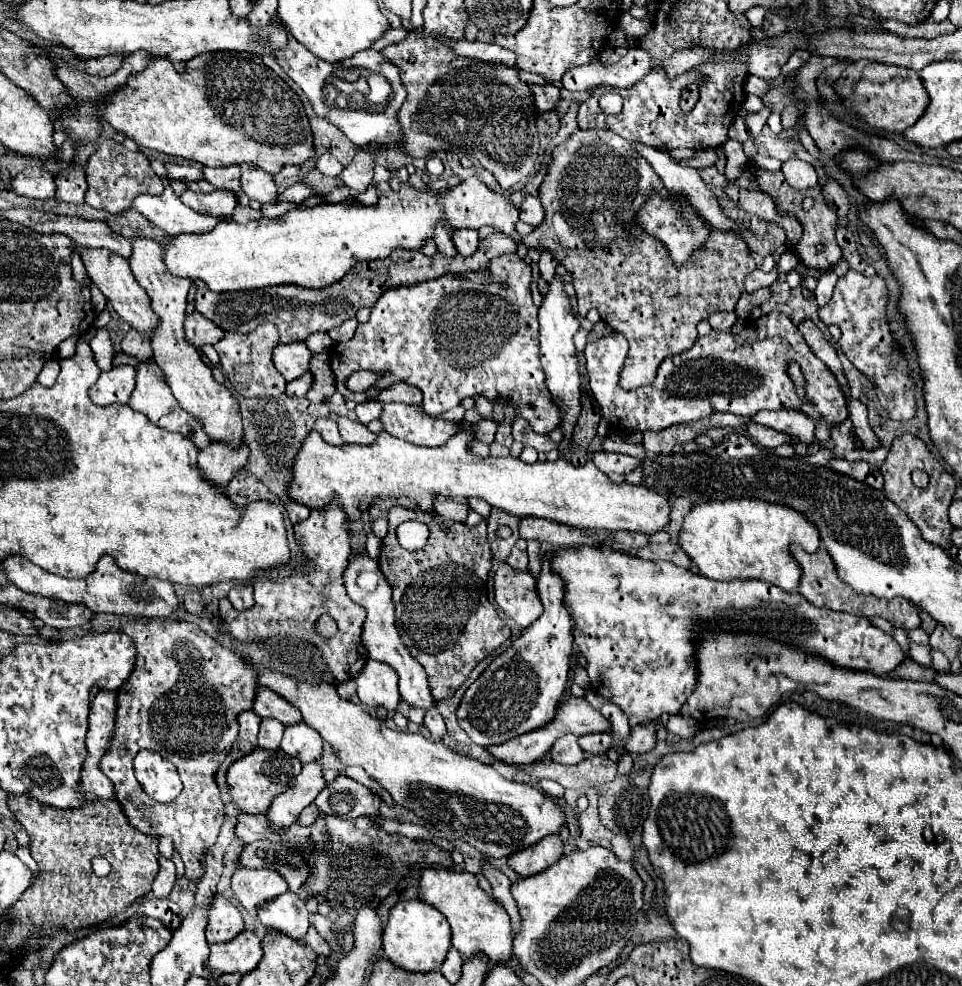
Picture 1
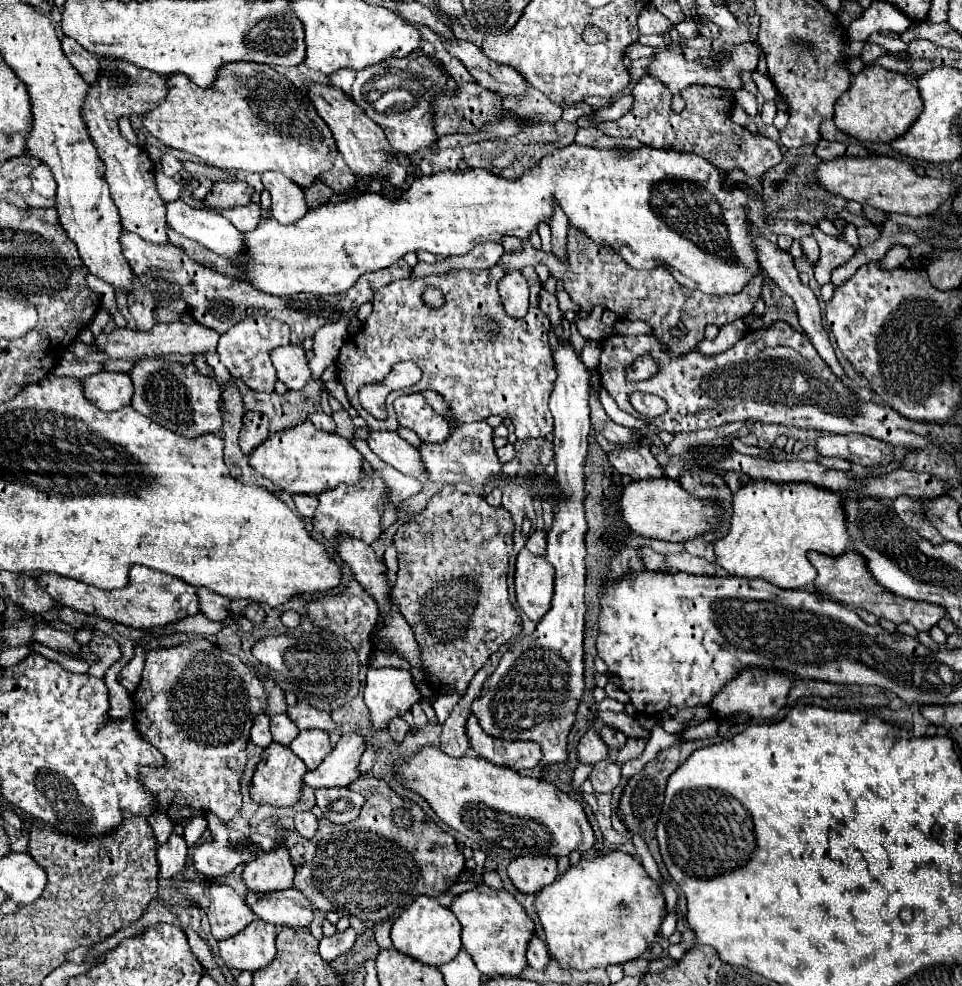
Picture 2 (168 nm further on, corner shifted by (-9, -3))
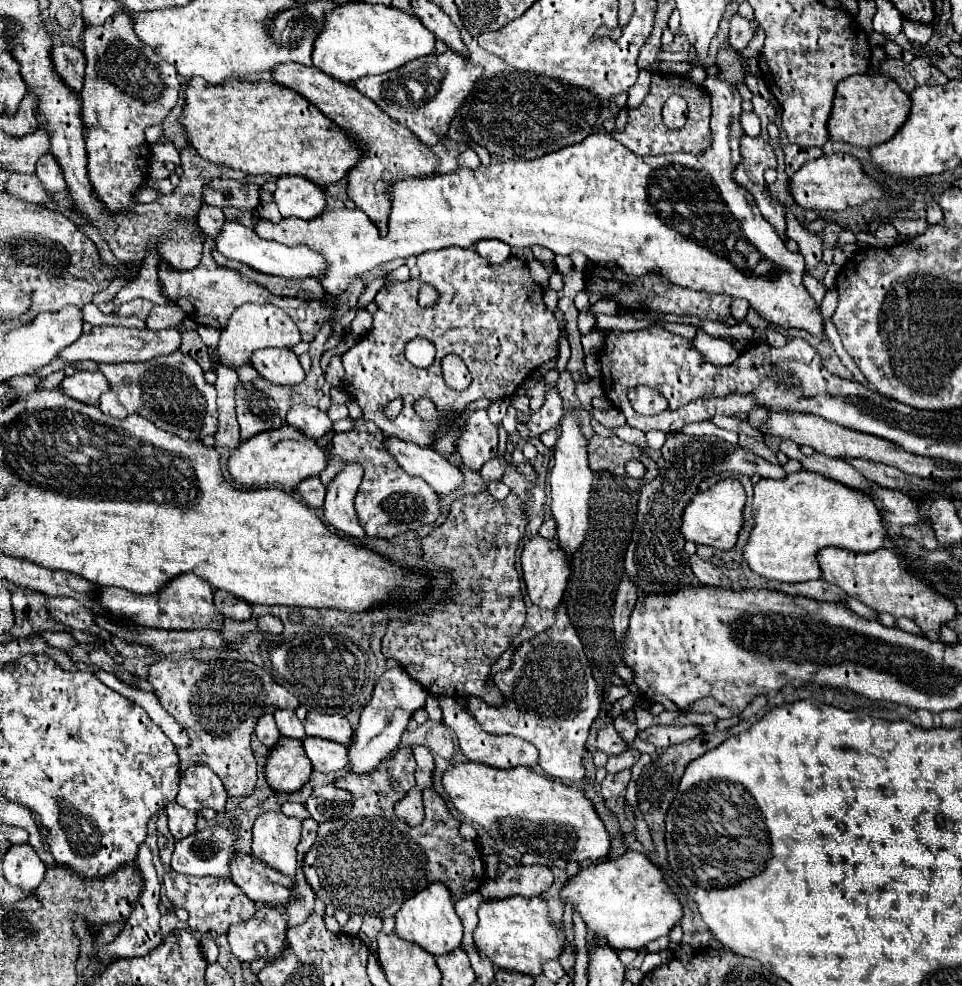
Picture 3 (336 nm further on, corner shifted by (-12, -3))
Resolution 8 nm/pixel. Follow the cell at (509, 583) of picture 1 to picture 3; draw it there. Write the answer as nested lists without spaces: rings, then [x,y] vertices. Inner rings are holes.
[[[535,534],[533,538],[529,538],[521,554],[521,564],[523,564],[523,578],[527,584],[527,594],[531,602],[537,604],[539,608],[557,608],[563,602],[565,590],[571,578],[571,560],[557,544],[557,538],[549,540],[549,538],[543,538],[541,534]]]

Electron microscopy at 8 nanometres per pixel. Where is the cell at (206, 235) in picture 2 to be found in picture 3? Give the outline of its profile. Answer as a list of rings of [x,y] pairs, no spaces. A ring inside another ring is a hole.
[[[227,220],[223,224],[221,232],[215,236],[215,242],[217,242],[217,250],[223,256],[237,260],[237,262],[243,262],[261,274],[281,276],[281,278],[289,278],[289,280],[303,280],[303,278],[321,280],[327,274],[327,262],[325,262],[323,254],[309,248],[307,244],[287,246],[287,244],[279,244],[275,240],[263,240],[251,228],[239,224],[235,220]]]

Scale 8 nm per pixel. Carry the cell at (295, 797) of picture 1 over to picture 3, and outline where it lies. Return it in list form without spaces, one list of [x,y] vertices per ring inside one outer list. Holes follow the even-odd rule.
[[[399,666],[387,670],[377,682],[377,686],[373,688],[373,696],[369,704],[361,712],[361,722],[355,730],[353,744],[349,746],[349,762],[353,766],[351,772],[365,774],[377,768],[377,764],[399,746],[399,740],[413,712],[417,708],[423,708],[425,698],[427,698],[425,688],[421,688],[421,684],[417,684],[417,680],[413,680],[407,672],[401,672]]]

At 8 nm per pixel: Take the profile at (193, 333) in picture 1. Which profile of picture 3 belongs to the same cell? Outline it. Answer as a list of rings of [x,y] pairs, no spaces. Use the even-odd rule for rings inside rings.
[[[95,326],[89,334],[81,334],[71,346],[59,352],[59,358],[65,362],[79,362],[79,360],[93,360],[97,364],[109,362],[149,362],[155,356],[175,352],[181,346],[181,332],[177,328],[167,328],[159,332],[151,330],[137,330],[137,328],[123,328],[123,326]]]

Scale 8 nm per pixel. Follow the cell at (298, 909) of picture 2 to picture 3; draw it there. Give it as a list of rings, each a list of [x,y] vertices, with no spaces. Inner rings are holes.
[[[235,852],[229,858],[229,872],[231,880],[255,902],[285,906],[285,900],[293,896],[293,878],[257,860],[251,852]]]

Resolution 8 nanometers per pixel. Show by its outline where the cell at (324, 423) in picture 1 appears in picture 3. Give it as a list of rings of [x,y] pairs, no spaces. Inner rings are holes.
[[[295,404],[289,408],[285,422],[289,426],[295,426],[297,430],[301,430],[305,436],[319,440],[321,436],[325,436],[331,430],[331,420],[325,412],[319,412],[315,406],[305,406],[305,404]]]

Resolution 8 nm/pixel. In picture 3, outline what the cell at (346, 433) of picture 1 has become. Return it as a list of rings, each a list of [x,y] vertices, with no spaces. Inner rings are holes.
[[[387,438],[387,448],[407,474],[425,478],[439,496],[447,496],[465,484],[461,470],[433,448],[421,448],[393,438]]]

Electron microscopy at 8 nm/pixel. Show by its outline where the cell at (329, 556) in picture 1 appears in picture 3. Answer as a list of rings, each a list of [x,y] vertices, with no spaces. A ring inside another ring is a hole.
[[[363,418],[357,420],[353,424],[353,430],[333,436],[331,462],[319,476],[323,484],[327,484],[331,480],[331,468],[341,470],[343,464],[347,462],[361,464],[365,470],[365,476],[355,496],[355,512],[359,516],[359,524],[363,526],[367,536],[393,538],[401,532],[419,530],[425,524],[433,524],[441,514],[441,506],[439,506],[437,492],[423,478],[409,476],[395,462],[395,458],[385,450],[385,440],[387,436],[381,432],[377,424]]]

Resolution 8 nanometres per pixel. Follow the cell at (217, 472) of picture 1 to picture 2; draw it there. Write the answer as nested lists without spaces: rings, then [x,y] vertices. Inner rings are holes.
[[[246,412],[244,424],[240,430],[240,450],[248,456],[254,448],[258,448],[268,438],[268,420],[260,412]]]

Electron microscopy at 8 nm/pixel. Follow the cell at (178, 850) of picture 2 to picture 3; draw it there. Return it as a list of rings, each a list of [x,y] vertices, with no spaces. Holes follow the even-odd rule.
[[[177,802],[167,804],[165,808],[167,816],[169,816],[169,830],[173,834],[175,840],[181,840],[185,836],[189,836],[193,830],[197,830],[197,812],[191,812],[183,806],[179,806]]]

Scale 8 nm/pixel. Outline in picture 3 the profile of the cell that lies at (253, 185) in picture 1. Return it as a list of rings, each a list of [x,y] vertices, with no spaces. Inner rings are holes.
[[[281,176],[277,180],[275,204],[283,218],[313,220],[325,210],[325,188],[303,176]]]

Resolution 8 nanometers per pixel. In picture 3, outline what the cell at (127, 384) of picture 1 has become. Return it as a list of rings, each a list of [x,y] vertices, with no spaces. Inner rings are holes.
[[[75,372],[59,384],[61,392],[83,404],[97,404],[99,396],[109,390],[109,382],[99,372]]]

